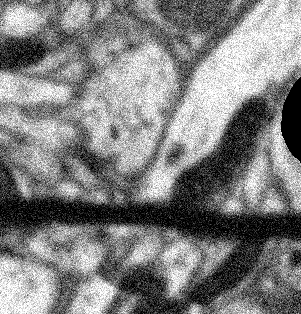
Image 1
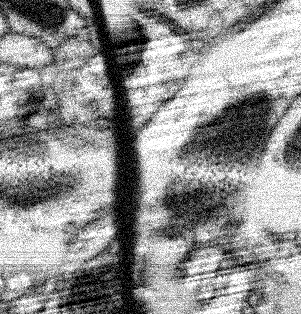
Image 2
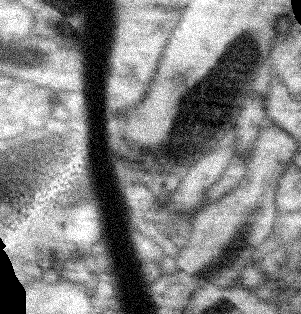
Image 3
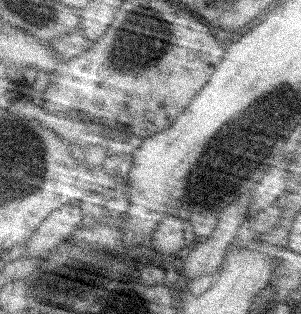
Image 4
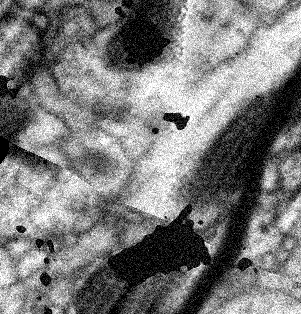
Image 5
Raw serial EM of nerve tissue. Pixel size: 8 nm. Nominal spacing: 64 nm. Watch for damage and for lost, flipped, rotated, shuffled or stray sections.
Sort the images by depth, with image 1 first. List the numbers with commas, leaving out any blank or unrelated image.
1, 3, 4, 2, 5

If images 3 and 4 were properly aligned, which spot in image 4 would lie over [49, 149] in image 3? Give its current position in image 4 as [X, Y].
[5, 128]

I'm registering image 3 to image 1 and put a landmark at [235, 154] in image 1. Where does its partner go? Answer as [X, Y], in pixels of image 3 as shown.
[231, 81]

